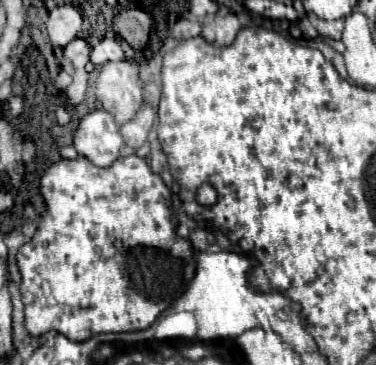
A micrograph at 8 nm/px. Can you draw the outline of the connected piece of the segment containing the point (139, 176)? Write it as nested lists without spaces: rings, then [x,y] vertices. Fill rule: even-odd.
[[[78,156],[74,160],[60,160],[56,164],[52,164],[42,180],[40,180],[40,192],[44,196],[46,202],[46,212],[40,218],[38,230],[34,232],[32,240],[26,242],[16,256],[18,262],[18,270],[22,274],[22,284],[20,284],[20,294],[22,294],[22,302],[24,302],[24,312],[26,312],[26,332],[32,338],[38,338],[50,330],[64,334],[68,340],[72,342],[84,342],[90,340],[96,334],[108,334],[108,332],[134,332],[134,330],[146,330],[148,326],[152,326],[156,322],[156,318],[166,312],[188,288],[190,280],[196,274],[196,258],[194,258],[194,250],[192,244],[176,234],[176,224],[172,222],[172,192],[170,188],[164,184],[164,180],[154,174],[148,166],[148,162],[140,156],[124,156],[118,158],[112,166],[108,168],[100,168],[94,166],[88,158]],[[116,242],[120,242],[122,246],[118,248]]]

